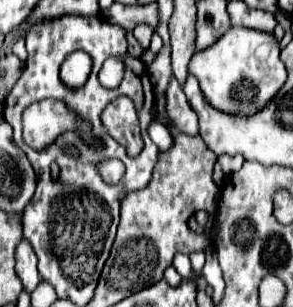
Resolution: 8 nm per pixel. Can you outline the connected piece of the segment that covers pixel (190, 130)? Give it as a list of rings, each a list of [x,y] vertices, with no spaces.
[[[176,79],[170,81],[170,87],[166,91],[166,115],[178,131],[186,135],[198,135],[198,115],[194,115]]]

